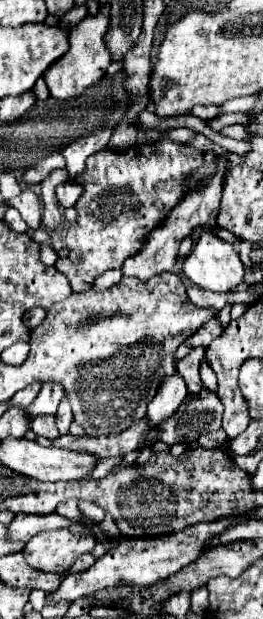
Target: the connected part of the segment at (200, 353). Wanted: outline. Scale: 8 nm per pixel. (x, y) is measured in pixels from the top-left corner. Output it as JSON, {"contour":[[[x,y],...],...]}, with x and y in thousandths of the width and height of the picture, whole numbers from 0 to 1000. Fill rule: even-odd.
{"contour":[[[734,562],[696,582],[673,582],[673,601],[688,601],[688,607],[703,611],[719,633],[757,633],[772,624],[757,611],[757,588],[772,575],[779,575],[779,562]]]}

